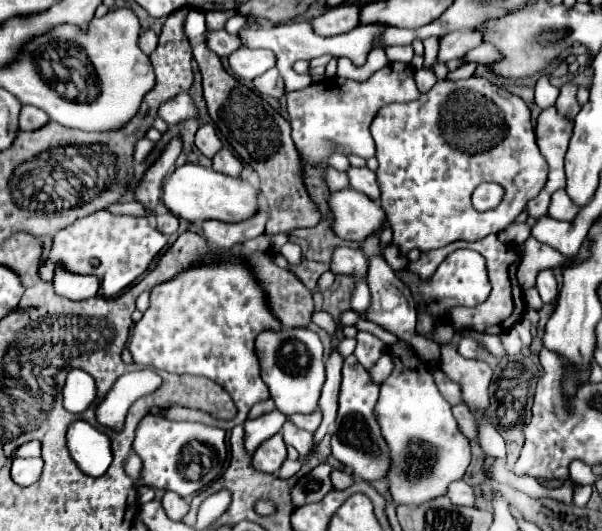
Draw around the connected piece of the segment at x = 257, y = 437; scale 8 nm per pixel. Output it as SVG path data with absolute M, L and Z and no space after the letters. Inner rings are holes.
M279 410L263 414L261 418L255 418L255 420L247 420L245 422L245 450L249 452L249 456L253 456L253 452L263 440L275 436L285 424L285 420L287 416L281 414Z

